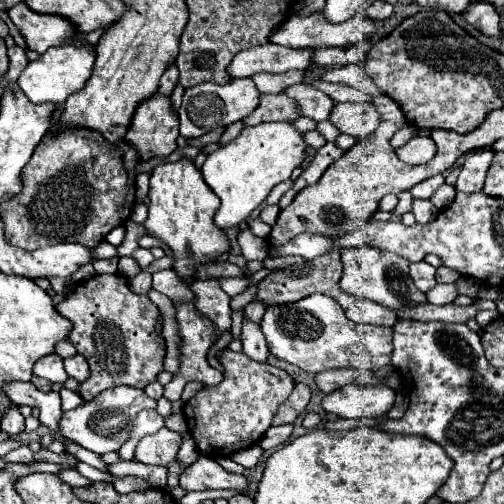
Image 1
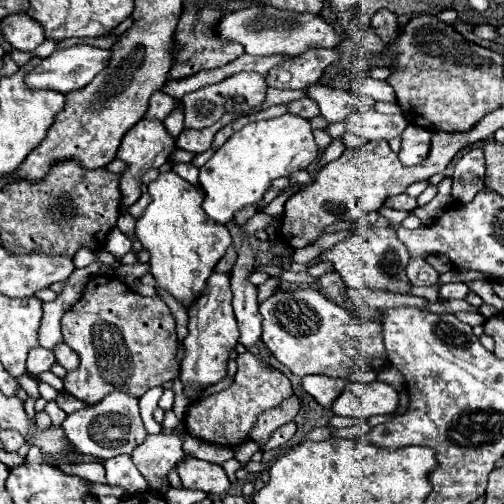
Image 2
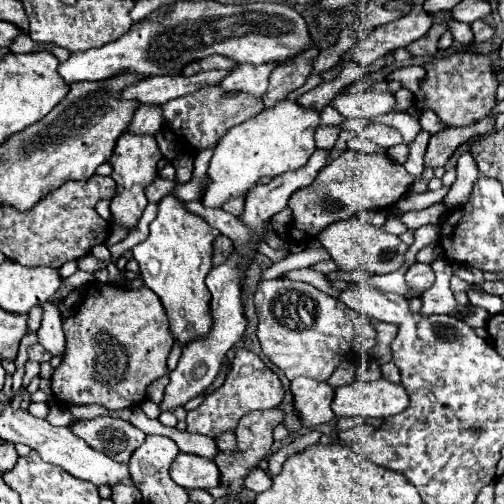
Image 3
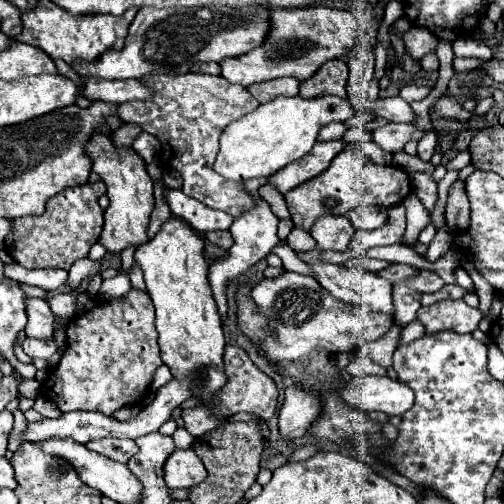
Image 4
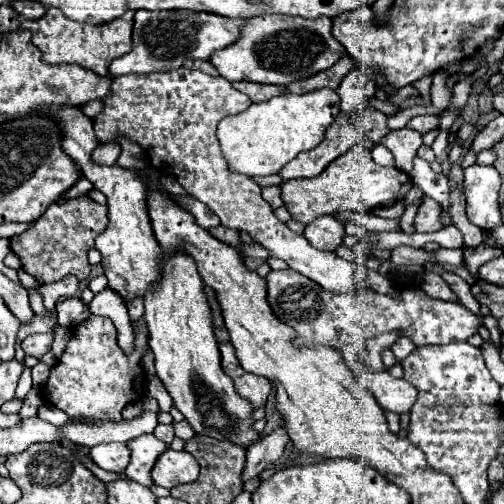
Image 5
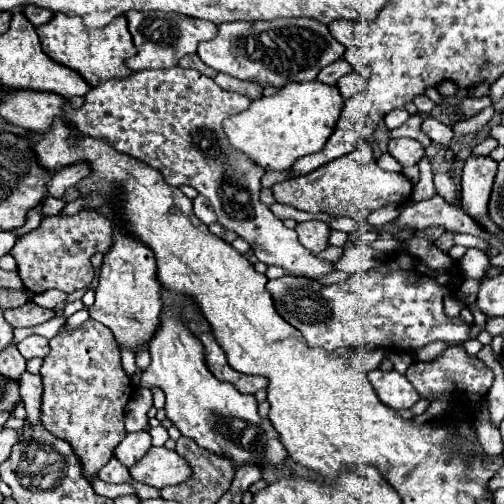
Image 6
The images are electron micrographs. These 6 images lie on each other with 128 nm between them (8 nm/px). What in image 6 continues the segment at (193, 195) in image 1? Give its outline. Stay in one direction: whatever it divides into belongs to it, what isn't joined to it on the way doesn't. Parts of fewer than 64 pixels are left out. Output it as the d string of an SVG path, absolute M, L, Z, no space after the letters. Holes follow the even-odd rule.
M164 310L160 316L160 328L150 340L150 366L142 372L140 386L160 388L166 396L166 406L164 406L166 416L180 430L180 434L192 438L200 448L232 460L234 468L242 464L254 464L260 470L278 468L288 456L272 422L268 418L260 418L256 408L256 398L252 394L240 394L232 384L224 384L216 380L212 372L208 372L208 366L204 364L204 348L200 340L196 340L196 336L180 322L174 310Z

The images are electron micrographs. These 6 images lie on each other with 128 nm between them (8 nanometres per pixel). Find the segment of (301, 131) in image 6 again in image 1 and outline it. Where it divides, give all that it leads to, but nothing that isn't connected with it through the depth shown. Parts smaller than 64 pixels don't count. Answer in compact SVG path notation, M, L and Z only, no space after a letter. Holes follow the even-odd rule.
M262 122L258 126L246 126L232 142L228 142L226 146L214 150L206 158L206 162L202 166L202 178L204 178L204 182L220 198L220 208L214 214L214 224L220 226L222 230L242 224L250 216L250 212L264 202L264 198L270 194L270 190L276 184L288 180L290 174L292 174L292 170L298 168L298 166L302 166L304 160L306 160L306 142L302 138L302 132L298 132L292 126L292 122Z

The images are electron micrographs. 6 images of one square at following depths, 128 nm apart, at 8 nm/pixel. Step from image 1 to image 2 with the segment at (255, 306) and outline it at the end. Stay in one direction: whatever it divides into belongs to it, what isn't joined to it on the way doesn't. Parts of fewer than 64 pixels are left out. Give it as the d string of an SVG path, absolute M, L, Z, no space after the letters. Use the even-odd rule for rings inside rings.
M272 276L272 278L266 280L264 284L260 284L260 286L258 286L258 302L266 300L268 296L272 296L278 286L280 286L280 276Z

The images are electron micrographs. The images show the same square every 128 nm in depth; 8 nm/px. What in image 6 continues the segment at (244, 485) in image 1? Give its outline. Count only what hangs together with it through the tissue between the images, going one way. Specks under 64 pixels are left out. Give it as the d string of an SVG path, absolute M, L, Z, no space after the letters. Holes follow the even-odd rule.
M150 448L148 454L130 468L134 480L154 488L180 484L188 474L188 462L168 448Z

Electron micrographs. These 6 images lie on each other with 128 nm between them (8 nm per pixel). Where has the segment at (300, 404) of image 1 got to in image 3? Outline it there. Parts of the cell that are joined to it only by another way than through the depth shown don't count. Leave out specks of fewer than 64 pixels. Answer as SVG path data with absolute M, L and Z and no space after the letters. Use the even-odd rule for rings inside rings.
M272 408L268 412L248 412L246 416L240 418L240 424L238 424L238 438L236 438L236 450L234 452L220 452L214 456L214 464L218 466L220 470L220 484L228 486L228 496L238 496L244 488L244 478L248 476L248 472L252 468L258 466L258 462L262 458L268 456L270 448L272 448L272 430L274 426L278 426L282 422L282 410L278 408Z

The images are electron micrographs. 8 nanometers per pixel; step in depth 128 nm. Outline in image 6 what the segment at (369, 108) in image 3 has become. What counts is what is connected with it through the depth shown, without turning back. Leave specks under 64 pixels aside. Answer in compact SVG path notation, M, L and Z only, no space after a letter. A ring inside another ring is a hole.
M428 116L422 122L422 130L432 142L436 142L436 144L440 144L444 148L450 148L450 142L452 142L452 128L450 126L446 126L446 124L438 122L436 118Z

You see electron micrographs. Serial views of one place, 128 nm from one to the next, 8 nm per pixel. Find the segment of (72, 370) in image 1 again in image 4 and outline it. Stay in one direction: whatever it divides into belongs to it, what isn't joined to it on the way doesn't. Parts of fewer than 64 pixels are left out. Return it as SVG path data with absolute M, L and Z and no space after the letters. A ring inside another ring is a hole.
M26 298L26 314L28 314L28 322L26 322L26 336L30 338L48 338L54 334L52 322L54 322L54 314L48 308L46 300L38 300L38 298Z

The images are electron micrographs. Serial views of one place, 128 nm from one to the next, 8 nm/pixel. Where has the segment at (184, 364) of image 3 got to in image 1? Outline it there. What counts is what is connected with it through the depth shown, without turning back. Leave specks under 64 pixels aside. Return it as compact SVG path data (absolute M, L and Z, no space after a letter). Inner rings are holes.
M194 280L190 284L190 290L194 292L196 310L212 324L216 324L218 336L230 330L230 324L232 324L230 296L220 288L218 280Z

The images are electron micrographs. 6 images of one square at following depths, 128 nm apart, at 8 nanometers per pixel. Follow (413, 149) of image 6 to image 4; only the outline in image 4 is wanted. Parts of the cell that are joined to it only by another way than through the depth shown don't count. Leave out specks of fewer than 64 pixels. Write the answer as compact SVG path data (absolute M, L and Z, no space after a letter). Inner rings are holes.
M390 122L390 124L382 126L382 128L376 128L376 130L372 132L372 140L374 140L382 150L386 150L386 152L390 152L390 154L402 152L404 146L406 146L410 140L418 138L418 136L420 136L420 130L418 130L416 126L412 126L412 124L394 124L394 122Z

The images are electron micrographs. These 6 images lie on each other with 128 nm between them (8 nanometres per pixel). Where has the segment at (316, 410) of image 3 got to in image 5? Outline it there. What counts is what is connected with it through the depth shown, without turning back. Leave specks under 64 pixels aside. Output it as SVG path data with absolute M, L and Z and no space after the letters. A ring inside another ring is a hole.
M278 426L272 434L262 436L260 442L252 444L252 448L248 448L248 452L246 452L242 482L248 482L248 480L256 478L270 462L276 462L282 456L284 446L288 442L290 440L288 440L288 434L284 432L284 426Z

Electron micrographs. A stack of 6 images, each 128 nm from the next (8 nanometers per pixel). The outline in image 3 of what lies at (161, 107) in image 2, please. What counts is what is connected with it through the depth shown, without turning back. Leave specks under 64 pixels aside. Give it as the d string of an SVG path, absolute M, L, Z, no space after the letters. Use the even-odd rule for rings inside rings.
M138 106L132 122L128 124L126 132L132 134L150 134L154 136L162 128L162 116L158 106Z

